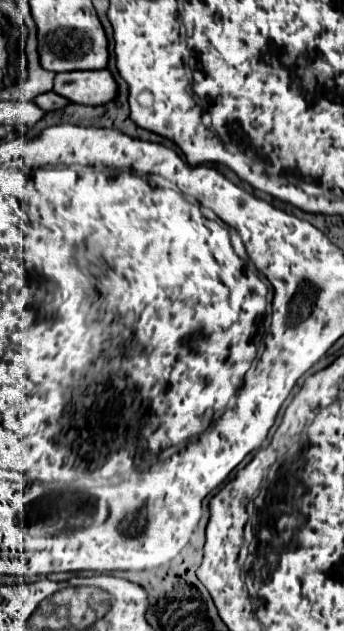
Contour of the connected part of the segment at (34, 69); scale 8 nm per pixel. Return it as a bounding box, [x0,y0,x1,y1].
[19,29,55,99]

